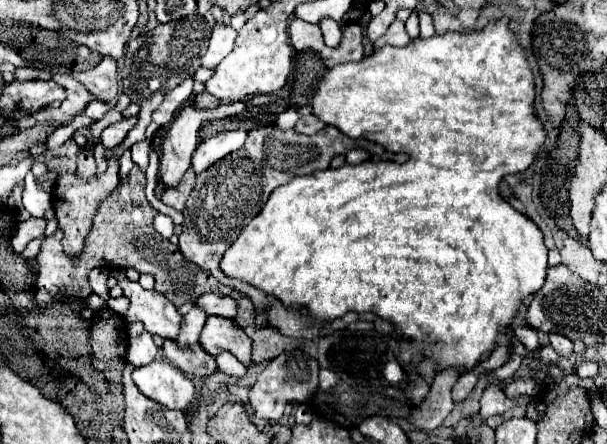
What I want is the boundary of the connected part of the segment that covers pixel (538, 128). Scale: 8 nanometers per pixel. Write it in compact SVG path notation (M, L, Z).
M508 19L490 23L478 33L474 31L472 33L444 33L444 35L434 35L430 39L420 37L420 39L414 39L408 47L386 45L382 51L372 53L370 57L364 57L356 63L336 65L334 69L326 71L318 83L318 91L312 99L314 115L318 115L324 123L338 127L347 137L372 139L384 145L388 151L406 151L410 159L402 165L383 160L378 160L377 163L369 160L360 165L344 165L340 169L326 169L326 171L302 175L278 187L270 195L264 209L242 229L240 237L224 253L220 261L220 269L230 277L248 281L260 287L262 291L276 295L286 307L308 307L312 317L316 317L318 321L338 319L348 311L358 311L358 313L372 311L378 317L392 321L402 337L416 341L418 347L414 351L420 349L424 355L434 357L438 361L438 369L446 369L446 367L456 367L460 371L472 369L486 351L492 351L496 347L496 333L502 327L510 325L510 321L516 315L518 305L522 303L522 297L536 293L544 285L544 279L546 279L548 249L544 245L542 231L532 219L528 219L526 215L522 215L520 211L504 203L504 199L500 199L498 195L500 179L504 175L520 173L528 169L540 145L544 143L546 133L544 133L542 123L534 115L532 103L534 103L534 77L532 77L532 71L528 67L522 47L508 31Z

